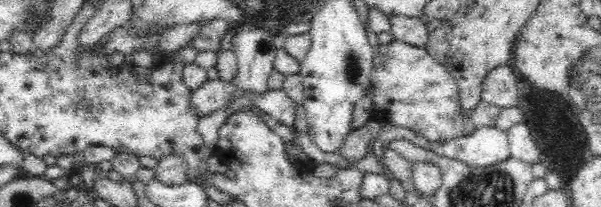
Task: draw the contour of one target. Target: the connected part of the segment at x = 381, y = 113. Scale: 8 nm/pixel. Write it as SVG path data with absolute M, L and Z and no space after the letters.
M393 40L388 44L381 44L374 49L373 69L370 75L368 93L372 95L373 113L370 121L376 121L381 127L403 127L409 131L419 133L427 139L429 145L443 145L451 139L473 133L474 129L487 126L494 127L500 107L486 104L483 100L472 110L465 110L461 106L461 98L456 81L450 73L435 61L427 48L409 45L407 42Z

